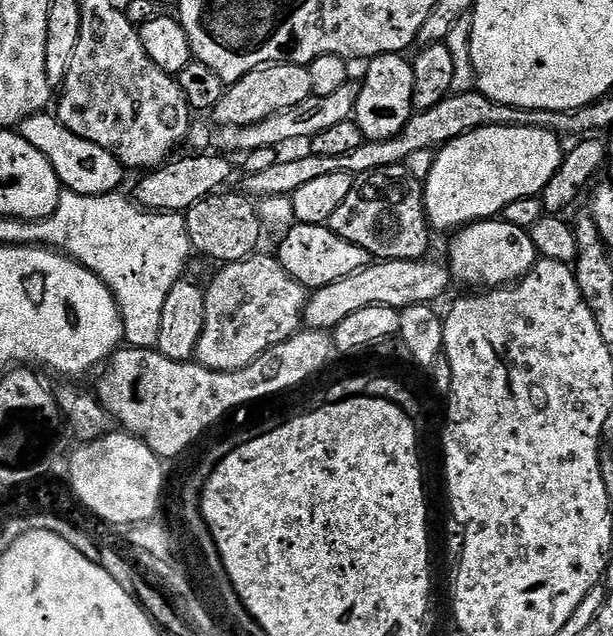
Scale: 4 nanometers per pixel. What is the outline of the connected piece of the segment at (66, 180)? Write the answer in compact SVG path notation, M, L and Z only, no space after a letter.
M53 114L28 117L18 124L16 130L24 137L24 141L28 141L28 145L32 145L32 149L40 149L40 153L48 157L48 165L56 169L56 177L65 190L85 195L113 195L121 188L118 187L124 174L121 161L112 157L108 149L100 149L100 145L92 145L92 141L84 141L84 137L76 137L76 133L58 122Z

